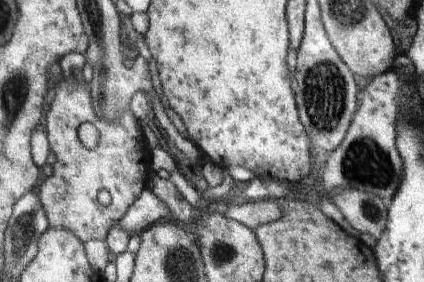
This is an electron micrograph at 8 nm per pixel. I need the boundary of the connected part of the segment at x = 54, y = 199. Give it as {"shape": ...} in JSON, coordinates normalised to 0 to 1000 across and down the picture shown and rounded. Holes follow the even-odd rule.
{"shape":[[[172,266],[163,280],[144,280],[130,309],[125,365],[106,401],[106,479],[116,500],[116,528],[130,550],[120,628],[97,628],[87,656],[87,706],[106,755],[116,812],[153,812],[167,819],[196,869],[205,855],[248,855],[257,812],[295,770],[300,741],[328,706],[333,677],[347,663],[351,628],[351,571],[356,528],[347,521],[337,479],[318,457],[323,422],[314,401],[290,387],[267,436],[233,422],[219,401],[210,301],[200,287],[177,287]],[[191,436],[224,443],[233,493],[224,528],[200,528],[182,493],[182,450]],[[233,677],[252,677],[262,713],[257,727],[238,727],[229,713]]]}

